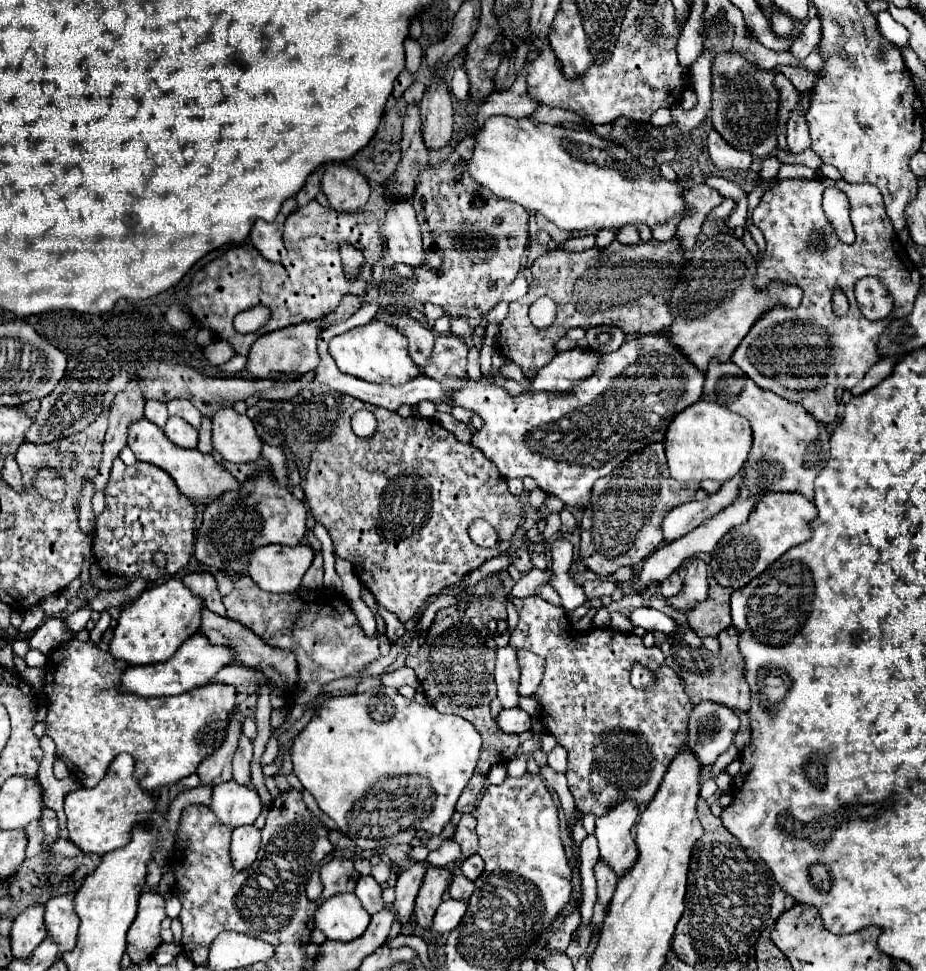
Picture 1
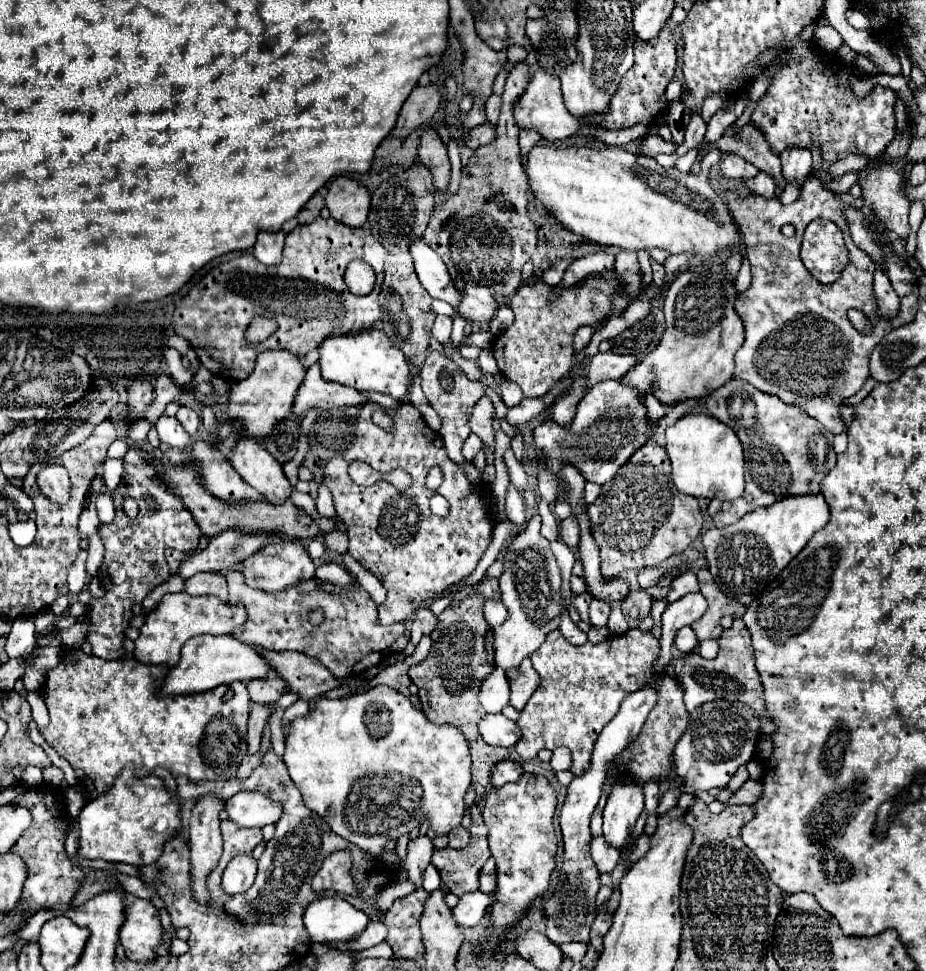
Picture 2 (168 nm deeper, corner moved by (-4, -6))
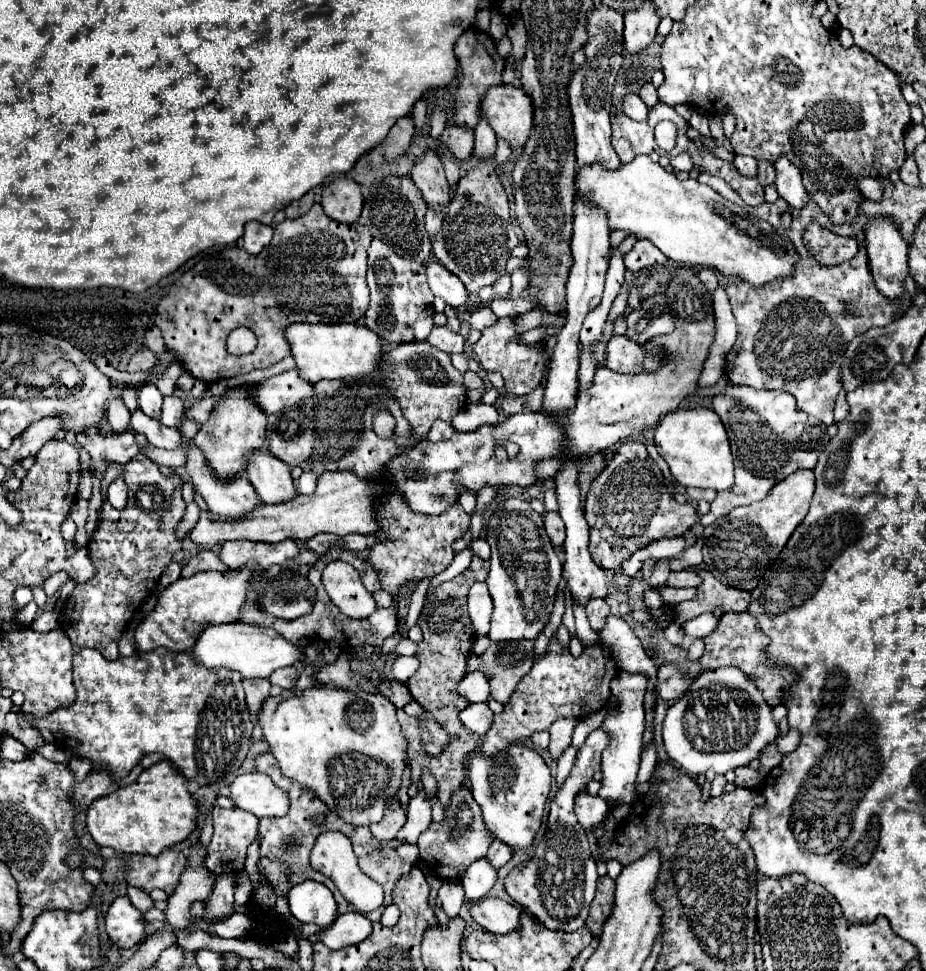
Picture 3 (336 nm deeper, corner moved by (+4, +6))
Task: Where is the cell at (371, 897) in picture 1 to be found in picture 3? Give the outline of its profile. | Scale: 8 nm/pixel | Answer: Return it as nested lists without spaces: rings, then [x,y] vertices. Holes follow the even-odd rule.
[[[341,914],[333,926],[329,926],[327,930],[321,930],[317,936],[313,936],[315,940],[311,942],[325,942],[325,944],[333,944],[333,950],[363,942],[367,936],[371,934],[371,922],[357,914]]]

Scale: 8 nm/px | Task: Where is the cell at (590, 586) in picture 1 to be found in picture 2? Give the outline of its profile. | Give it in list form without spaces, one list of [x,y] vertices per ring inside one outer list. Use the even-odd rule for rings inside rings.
[[[591,600],[589,604],[589,616],[591,616],[591,624],[593,626],[605,626],[607,618],[609,618],[609,604],[603,600]]]

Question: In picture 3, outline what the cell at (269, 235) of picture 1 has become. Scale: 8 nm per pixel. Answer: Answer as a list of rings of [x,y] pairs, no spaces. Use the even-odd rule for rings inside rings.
[[[247,222],[245,234],[243,234],[243,248],[255,256],[271,242],[271,236],[273,236],[271,226],[265,226],[259,222]]]

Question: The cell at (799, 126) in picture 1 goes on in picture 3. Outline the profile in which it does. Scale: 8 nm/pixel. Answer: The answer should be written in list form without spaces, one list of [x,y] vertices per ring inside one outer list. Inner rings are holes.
[[[779,158],[775,162],[775,170],[777,170],[775,186],[777,186],[779,198],[783,198],[791,208],[803,208],[809,202],[809,196],[803,188],[799,168],[793,166],[787,158]]]

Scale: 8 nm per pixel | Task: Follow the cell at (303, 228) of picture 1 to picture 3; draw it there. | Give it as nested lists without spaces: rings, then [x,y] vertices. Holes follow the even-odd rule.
[[[315,204],[307,214],[295,220],[283,220],[273,234],[273,240],[261,254],[249,256],[243,248],[227,248],[219,256],[199,260],[173,286],[157,306],[155,326],[163,332],[167,350],[177,352],[181,366],[197,380],[213,384],[223,378],[247,374],[257,368],[269,368],[289,356],[289,344],[283,330],[295,322],[343,324],[359,322],[369,306],[369,288],[365,282],[367,248],[371,242],[369,228],[363,224],[339,224],[325,216],[321,204]],[[247,326],[257,336],[257,348],[247,356],[231,356],[225,350],[225,340],[231,330]]]

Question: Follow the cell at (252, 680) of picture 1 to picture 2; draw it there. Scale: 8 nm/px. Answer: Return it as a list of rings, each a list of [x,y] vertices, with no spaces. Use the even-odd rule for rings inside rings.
[[[267,676],[267,680],[247,682],[247,690],[253,702],[273,704],[287,692],[287,684],[279,676]]]

